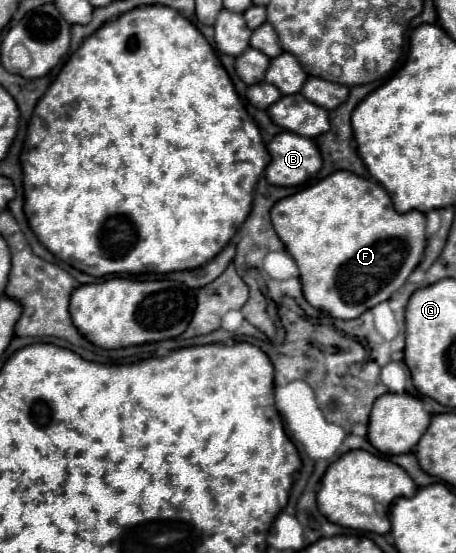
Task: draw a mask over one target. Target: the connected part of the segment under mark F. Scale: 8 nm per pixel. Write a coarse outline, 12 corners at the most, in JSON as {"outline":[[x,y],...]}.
{"outline":[[338,170],[270,218],[310,306],[340,320],[418,266],[426,218]]}

